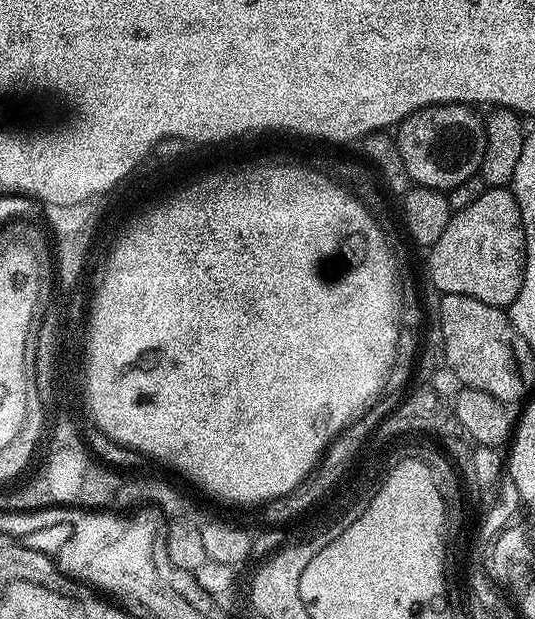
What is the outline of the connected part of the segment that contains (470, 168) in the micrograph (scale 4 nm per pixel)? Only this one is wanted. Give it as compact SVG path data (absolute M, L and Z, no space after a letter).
M438 103L432 107L422 107L420 111L414 111L398 124L394 132L395 144L401 153L401 161L405 161L405 169L409 173L412 184L431 187L434 191L446 193L452 187L461 185L461 181L479 174L479 166L485 157L487 129L484 120L480 116L478 119L471 111L474 110L462 103Z

